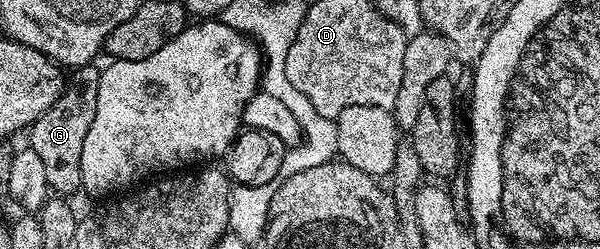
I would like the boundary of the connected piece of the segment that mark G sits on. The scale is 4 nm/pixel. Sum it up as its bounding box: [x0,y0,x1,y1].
[28,64,100,196]

